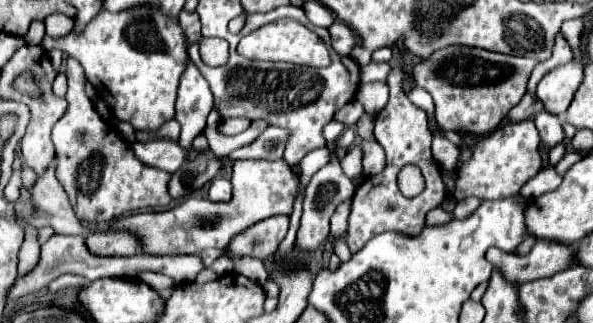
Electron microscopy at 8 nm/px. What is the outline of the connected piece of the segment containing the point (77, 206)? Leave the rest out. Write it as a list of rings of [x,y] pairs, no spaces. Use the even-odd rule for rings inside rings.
[[[67,59],[67,111],[53,127],[53,145],[57,153],[57,179],[67,191],[71,205],[81,221],[103,223],[121,217],[127,211],[163,209],[171,203],[167,183],[171,173],[143,165],[131,145],[123,141],[111,123],[105,123],[85,93],[85,71],[77,59]]]

